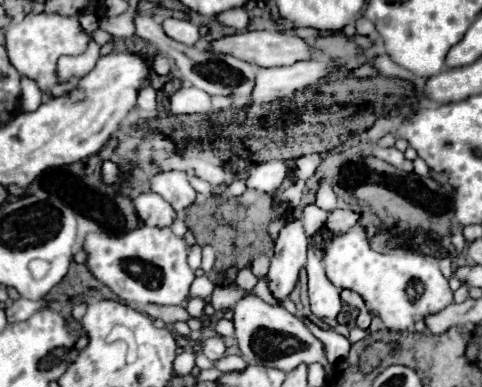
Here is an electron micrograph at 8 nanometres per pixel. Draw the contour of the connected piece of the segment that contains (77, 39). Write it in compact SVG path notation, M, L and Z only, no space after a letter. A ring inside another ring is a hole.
M28 14L20 22L12 24L6 30L6 52L12 62L12 66L38 82L42 92L48 92L52 96L62 96L64 92L70 92L74 84L56 80L56 60L64 54L80 54L88 48L88 36L82 32L78 18L66 18L56 14Z

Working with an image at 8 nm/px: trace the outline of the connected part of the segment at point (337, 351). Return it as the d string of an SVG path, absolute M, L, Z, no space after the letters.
M302 318L302 320L304 320L304 324L312 330L312 334L318 336L318 338L322 340L322 344L326 346L326 356L328 356L330 364L334 364L334 362L338 362L338 360L342 360L342 358L348 356L350 342L348 342L346 338L340 340L340 336L338 336L334 330L322 330L322 328L318 328L314 322L310 322L308 318Z

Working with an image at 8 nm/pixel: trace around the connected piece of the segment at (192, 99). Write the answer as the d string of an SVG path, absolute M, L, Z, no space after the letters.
M180 88L170 96L170 112L172 114L208 114L212 112L210 96L200 88Z

